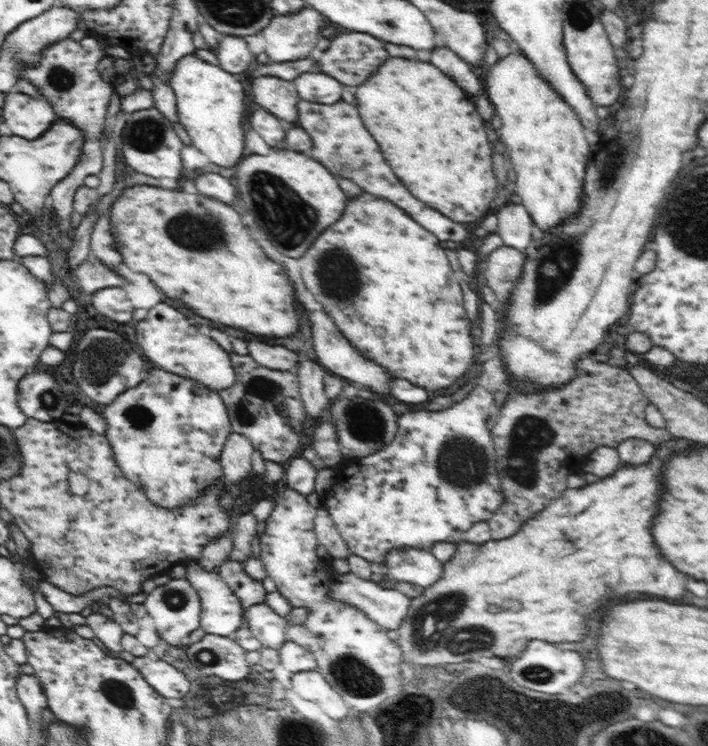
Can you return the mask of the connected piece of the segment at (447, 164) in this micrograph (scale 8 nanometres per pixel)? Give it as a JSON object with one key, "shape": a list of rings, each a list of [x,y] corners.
{"shape":[[[388,57],[374,74],[357,86],[353,95],[363,125],[380,144],[388,166],[418,200],[458,223],[476,222],[489,214],[490,202],[496,196],[490,142],[486,138],[482,116],[459,84],[432,63]]]}

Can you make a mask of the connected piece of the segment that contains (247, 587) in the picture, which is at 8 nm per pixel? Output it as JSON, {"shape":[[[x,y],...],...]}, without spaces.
{"shape":[[[227,560],[219,566],[219,575],[240,599],[243,608],[248,609],[254,604],[267,603],[267,592],[264,585],[260,581],[252,582],[241,562]]]}

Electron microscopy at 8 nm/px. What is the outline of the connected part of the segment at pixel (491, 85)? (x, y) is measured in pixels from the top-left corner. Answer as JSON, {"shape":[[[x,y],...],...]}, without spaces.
{"shape":[[[522,52],[500,57],[488,72],[485,89],[487,98],[496,109],[495,114],[498,114],[502,121],[502,126],[496,130],[497,134],[506,144],[506,152],[510,154],[510,160],[514,164],[514,188],[510,192],[522,198],[521,204],[529,212],[534,224],[542,232],[550,232],[552,227],[563,223],[580,206],[582,180],[586,168],[584,162],[590,150],[584,137],[584,126],[580,123],[576,111],[550,87],[550,83],[540,75],[540,71],[536,71],[532,61]]]}

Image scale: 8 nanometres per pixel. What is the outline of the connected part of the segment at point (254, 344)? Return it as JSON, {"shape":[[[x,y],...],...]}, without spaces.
{"shape":[[[248,340],[248,350],[250,356],[262,366],[269,370],[295,372],[301,358],[299,353],[292,352],[284,346],[270,346],[258,340]]]}

